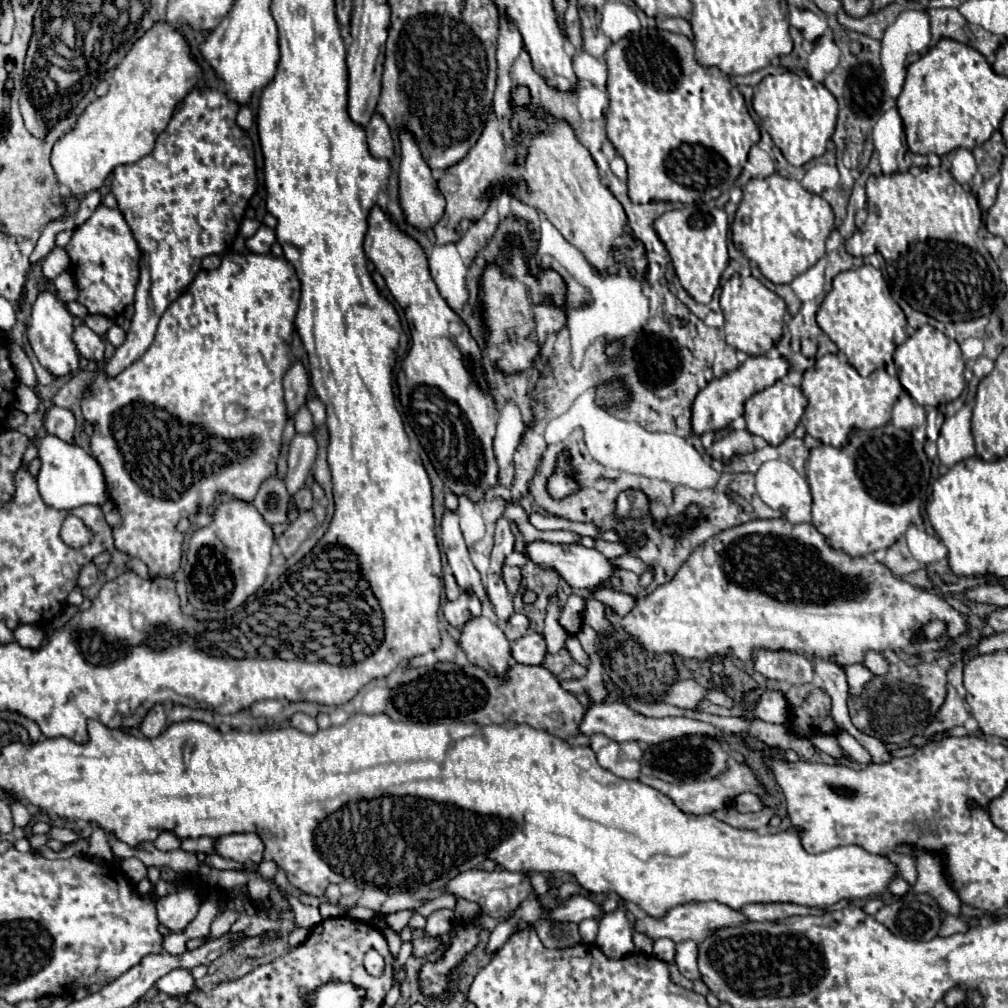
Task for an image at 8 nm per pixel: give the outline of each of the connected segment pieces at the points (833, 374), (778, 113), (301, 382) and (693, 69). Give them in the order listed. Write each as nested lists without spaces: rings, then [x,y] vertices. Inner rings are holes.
[[[826,354],[822,358],[816,360],[816,366],[806,370],[804,372],[804,378],[802,378],[802,392],[804,396],[808,398],[808,406],[804,410],[804,416],[802,416],[802,424],[806,428],[806,433],[824,442],[824,444],[830,444],[830,446],[844,446],[846,440],[848,440],[848,434],[850,430],[854,428],[860,428],[860,430],[872,430],[872,428],[880,428],[884,424],[890,422],[890,412],[892,412],[892,406],[894,402],[898,400],[898,396],[902,394],[904,388],[901,386],[897,377],[890,376],[883,368],[877,369],[869,376],[860,376],[854,366],[844,358],[844,356],[838,356],[838,354]]]
[[[794,72],[766,76],[758,84],[752,104],[762,120],[762,128],[772,136],[774,144],[792,166],[804,166],[814,156],[818,158],[826,152],[826,144],[836,128],[838,104],[832,92],[828,92],[822,84]]]
[[[300,358],[294,360],[294,364],[288,368],[284,374],[284,398],[286,398],[286,408],[288,414],[296,414],[298,408],[304,404],[308,392],[308,372]]]
[[[644,28],[642,32],[630,34],[618,42],[614,42],[606,52],[606,64],[608,64],[608,96],[610,96],[606,130],[608,130],[610,142],[614,144],[618,154],[628,164],[628,196],[630,196],[630,200],[638,202],[638,204],[646,204],[652,200],[688,204],[688,202],[696,202],[704,194],[704,202],[710,202],[710,200],[716,200],[722,192],[730,190],[730,186],[736,182],[736,178],[740,176],[740,172],[744,168],[744,158],[748,158],[750,146],[754,146],[760,140],[758,126],[752,120],[752,116],[748,114],[744,96],[738,92],[738,88],[734,84],[730,84],[730,80],[726,80],[726,76],[718,68],[700,66],[694,58],[694,44],[684,34],[674,34],[674,32],[666,32],[666,30]]]

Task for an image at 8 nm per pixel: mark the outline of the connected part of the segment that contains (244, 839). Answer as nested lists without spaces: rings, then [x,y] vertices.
[[[228,834],[222,838],[216,838],[216,854],[220,854],[226,860],[236,862],[262,862],[264,844],[256,834]]]

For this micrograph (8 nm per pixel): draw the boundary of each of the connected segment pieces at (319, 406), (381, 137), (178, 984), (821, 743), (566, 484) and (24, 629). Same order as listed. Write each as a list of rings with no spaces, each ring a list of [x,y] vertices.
[[[310,398],[310,400],[306,400],[306,406],[308,406],[308,410],[314,416],[314,424],[320,428],[326,422],[326,408],[324,408],[324,404],[318,398]]]
[[[380,114],[372,116],[370,124],[366,126],[366,136],[368,136],[368,150],[372,152],[372,156],[384,160],[394,158],[394,142],[390,136],[390,128],[386,126]]]
[[[172,970],[156,982],[156,988],[164,996],[182,998],[194,990],[194,978],[188,970]]]
[[[810,734],[808,740],[822,752],[830,754],[830,756],[844,756],[842,748],[838,746],[838,740],[834,734]]]
[[[568,452],[560,454],[560,464],[556,464],[556,472],[548,478],[548,492],[562,500],[568,492],[576,492],[576,480],[572,480],[572,460],[568,460]]]
[[[18,624],[14,630],[12,630],[16,642],[20,646],[26,646],[26,648],[38,648],[44,640],[44,632],[34,626],[34,624]]]

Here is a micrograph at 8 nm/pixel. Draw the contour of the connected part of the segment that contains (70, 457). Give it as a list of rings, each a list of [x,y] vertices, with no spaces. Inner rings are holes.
[[[46,436],[38,442],[38,456],[42,468],[38,474],[38,488],[42,500],[58,510],[72,510],[82,504],[102,506],[108,500],[108,490],[104,484],[104,472],[94,456],[90,456],[80,444],[64,442],[58,436]]]

